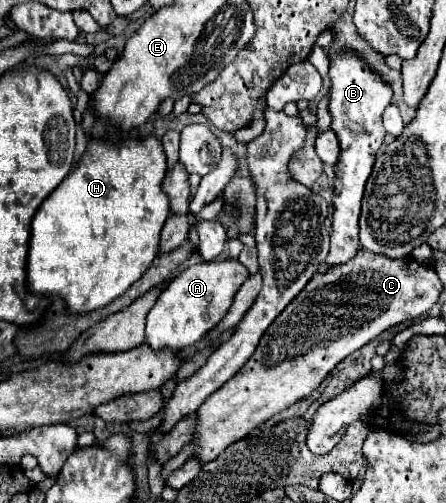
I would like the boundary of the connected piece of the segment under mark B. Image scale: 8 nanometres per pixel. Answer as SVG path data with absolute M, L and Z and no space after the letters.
M345 51L337 55L329 69L331 77L331 93L329 93L329 113L331 113L331 129L339 139L339 159L335 163L335 179L333 179L333 231L331 231L331 249L321 265L321 273L351 261L361 249L359 243L359 213L365 181L371 175L375 155L379 153L385 137L385 127L381 123L381 113L391 103L391 87L367 65L363 65L353 51Z

